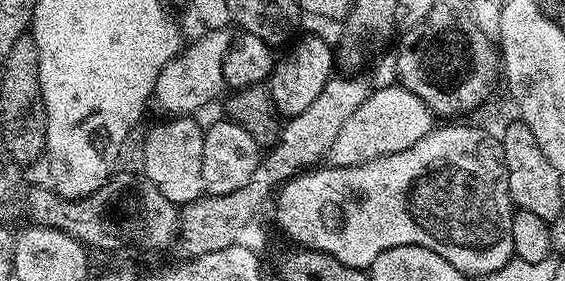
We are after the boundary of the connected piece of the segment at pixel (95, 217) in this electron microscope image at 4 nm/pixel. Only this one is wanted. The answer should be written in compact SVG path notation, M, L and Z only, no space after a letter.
M115 173L110 181L102 185L87 198L61 198L53 188L29 191L25 195L25 213L35 226L51 226L68 236L72 236L83 246L93 250L122 250L125 246L139 246L142 250L162 250L175 245L179 229L179 207L164 196L160 196L160 188L152 184L141 173Z

